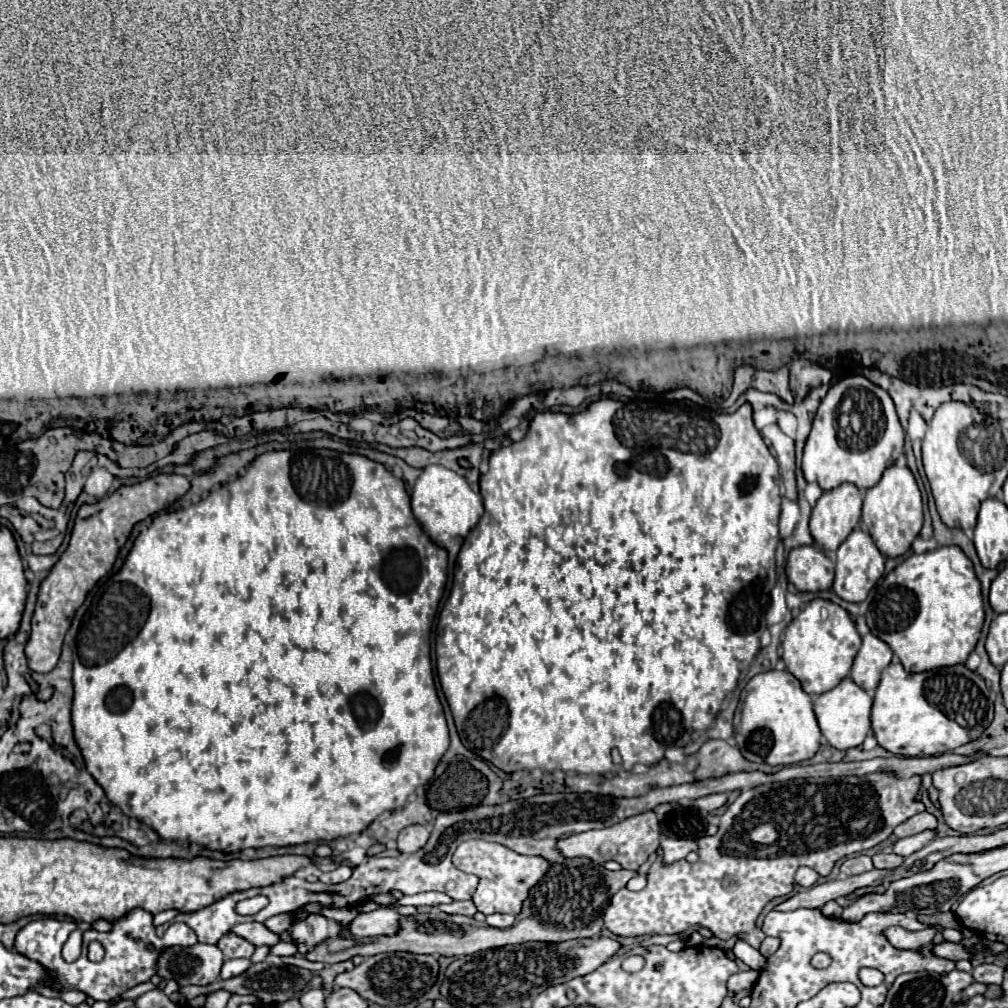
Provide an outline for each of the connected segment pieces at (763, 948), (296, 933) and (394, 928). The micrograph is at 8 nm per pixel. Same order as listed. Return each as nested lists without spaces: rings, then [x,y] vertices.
[[[766,937],[766,939],[762,941],[762,945],[760,945],[760,953],[762,953],[764,957],[770,957],[770,955],[776,953],[778,947],[780,947],[780,939],[778,939],[778,937]]]
[[[310,915],[306,921],[292,925],[292,941],[300,955],[308,955],[328,937],[336,935],[336,925],[320,915]]]
[[[376,909],[370,913],[360,913],[350,931],[356,937],[392,937],[400,931],[400,913],[396,909]]]

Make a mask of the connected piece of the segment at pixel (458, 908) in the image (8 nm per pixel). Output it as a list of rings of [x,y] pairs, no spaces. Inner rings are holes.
[[[454,901],[450,905],[438,905],[444,913],[450,913],[450,915],[466,915],[466,917],[474,917],[476,913],[476,907],[472,901]]]

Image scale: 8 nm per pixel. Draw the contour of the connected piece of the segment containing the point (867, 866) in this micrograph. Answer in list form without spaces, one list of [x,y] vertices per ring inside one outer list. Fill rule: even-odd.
[[[854,855],[854,857],[848,857],[842,861],[842,867],[840,871],[848,877],[852,875],[860,875],[860,873],[866,873],[872,869],[872,861],[868,855]]]

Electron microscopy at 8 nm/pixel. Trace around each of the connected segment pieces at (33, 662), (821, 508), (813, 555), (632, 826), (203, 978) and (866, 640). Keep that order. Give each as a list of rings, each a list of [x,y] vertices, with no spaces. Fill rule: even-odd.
[[[156,475],[142,483],[120,487],[106,499],[94,505],[82,505],[72,529],[68,549],[62,553],[60,561],[54,565],[50,575],[42,581],[36,611],[32,617],[32,635],[26,643],[28,667],[38,673],[50,673],[60,657],[64,635],[76,609],[84,603],[88,591],[112,571],[120,549],[126,545],[136,523],[144,521],[152,513],[170,507],[174,501],[182,499],[190,489],[190,479],[182,475]]]
[[[840,485],[824,493],[812,509],[810,533],[826,553],[834,553],[860,523],[862,495],[854,485]]]
[[[796,547],[788,555],[786,563],[788,581],[798,591],[828,591],[832,587],[832,559],[818,547]]]
[[[654,811],[624,819],[608,829],[576,833],[564,841],[558,841],[558,847],[564,857],[586,857],[598,865],[602,865],[606,861],[616,861],[622,865],[622,869],[634,869],[634,871],[656,853],[658,845],[660,845],[660,821]]]
[[[196,943],[192,947],[166,947],[158,953],[156,975],[164,981],[174,979],[178,987],[208,985],[218,979],[224,953],[216,945]]]
[[[868,633],[866,637],[862,637],[862,647],[854,659],[850,679],[868,695],[874,695],[880,681],[880,673],[890,661],[892,661],[890,647],[872,633]]]

